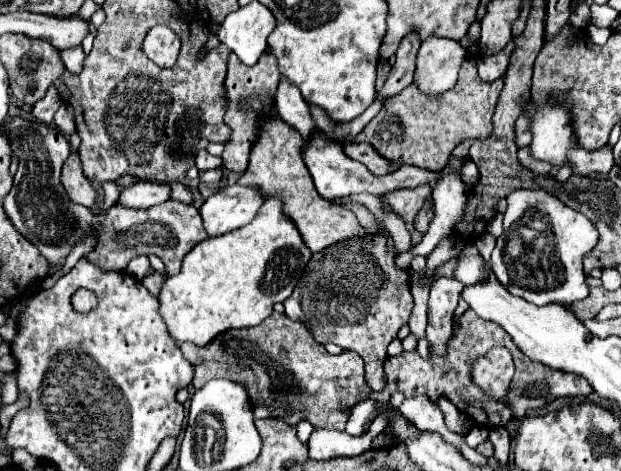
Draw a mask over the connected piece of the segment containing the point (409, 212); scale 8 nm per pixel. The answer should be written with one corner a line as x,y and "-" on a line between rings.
420,184
416,188
406,188
406,190
394,190
384,194
384,202
404,220
410,236
412,236
412,246
418,244
422,240
422,234
414,230
412,220
418,214
418,210
422,208
426,196
430,194
430,186
428,184

